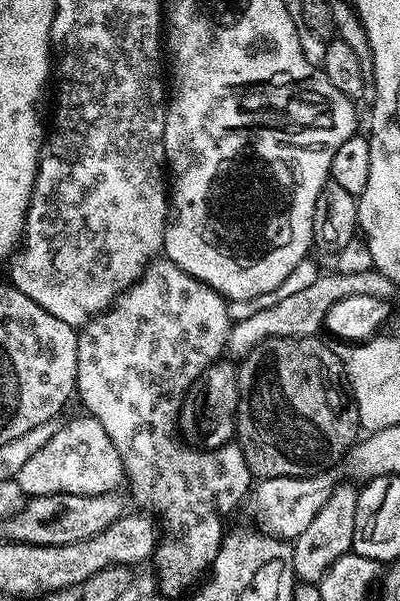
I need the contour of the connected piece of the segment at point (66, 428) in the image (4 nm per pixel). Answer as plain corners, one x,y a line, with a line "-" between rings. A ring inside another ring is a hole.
82,415
71,423
59,426
54,436
28,461
24,469
16,477
18,488
27,496
55,495
56,493
72,493
73,495
99,495
119,490
123,482
120,453
116,453
116,445
104,433
104,425
90,415

